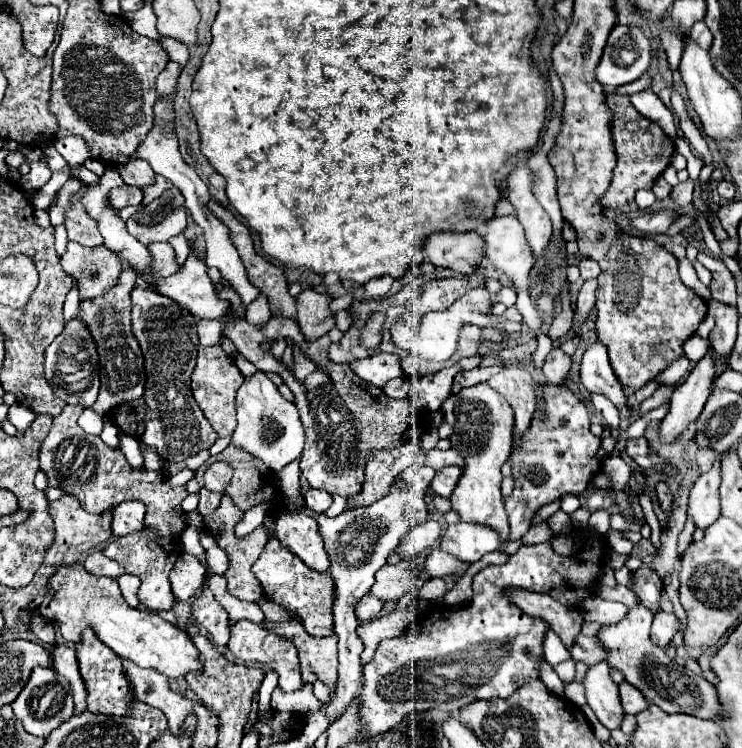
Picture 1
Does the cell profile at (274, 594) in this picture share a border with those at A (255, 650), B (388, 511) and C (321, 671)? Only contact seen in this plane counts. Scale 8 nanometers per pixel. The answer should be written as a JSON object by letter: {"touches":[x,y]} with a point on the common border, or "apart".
{"A":"apart","B":{"touches":[333,600]},"C":{"touches":[308,633]}}

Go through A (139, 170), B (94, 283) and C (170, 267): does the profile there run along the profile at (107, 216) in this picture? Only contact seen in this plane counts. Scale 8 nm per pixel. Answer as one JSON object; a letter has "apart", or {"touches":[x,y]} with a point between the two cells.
{"A":{"touches":[120,174]},"B":{"touches":[113,252]},"C":{"touches":[151,258]}}

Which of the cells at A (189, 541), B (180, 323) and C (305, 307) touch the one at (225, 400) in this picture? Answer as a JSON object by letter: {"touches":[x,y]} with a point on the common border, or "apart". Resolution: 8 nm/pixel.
{"A":"apart","B":{"touches":[194,397]},"C":"apart"}

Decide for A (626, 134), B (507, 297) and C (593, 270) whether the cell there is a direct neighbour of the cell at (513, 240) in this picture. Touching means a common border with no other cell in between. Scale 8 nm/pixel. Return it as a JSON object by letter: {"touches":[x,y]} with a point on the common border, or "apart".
{"A":"apart","B":{"touches":[515,297]},"C":"apart"}

